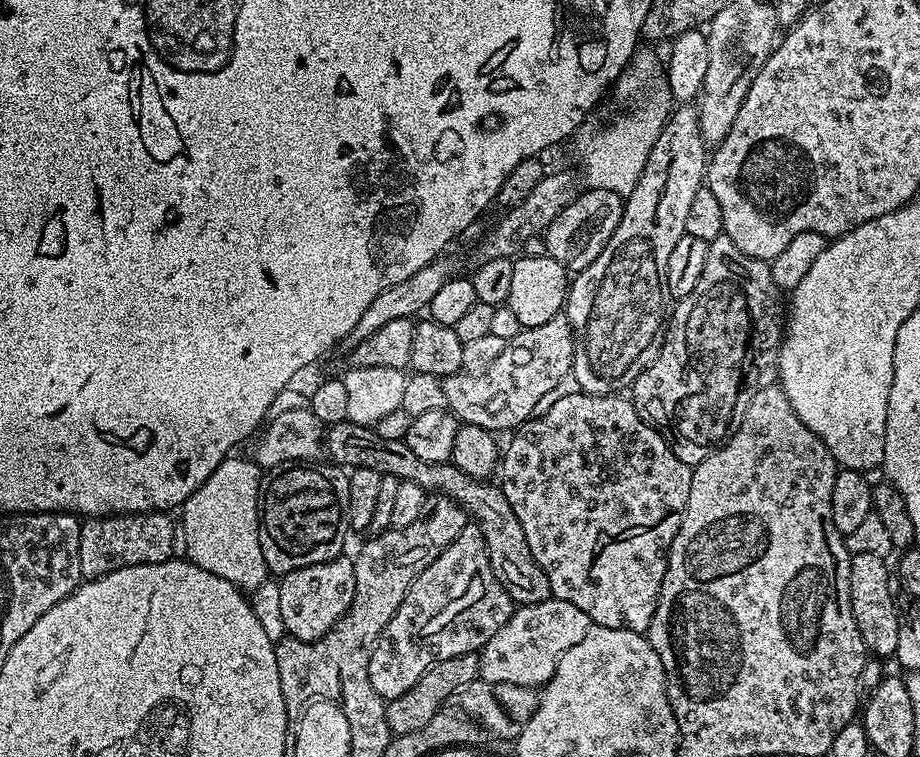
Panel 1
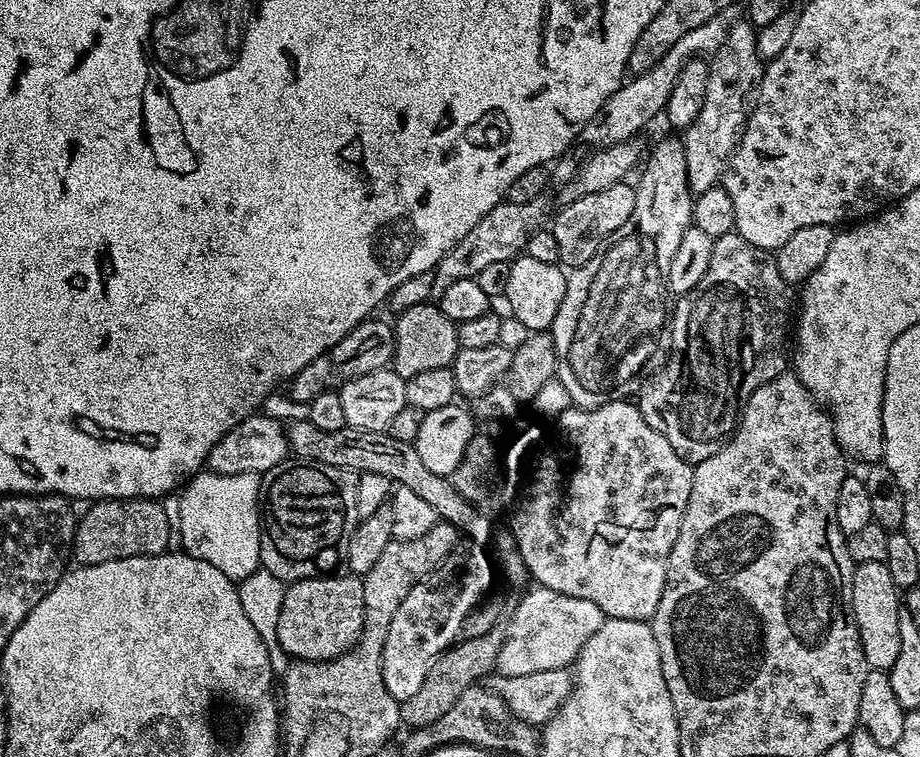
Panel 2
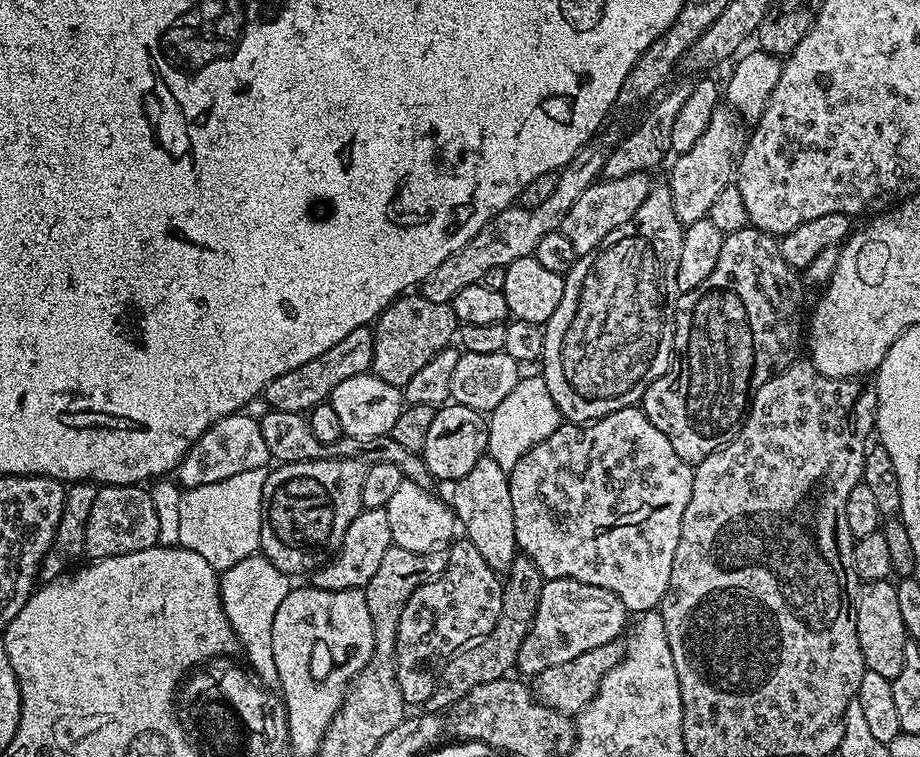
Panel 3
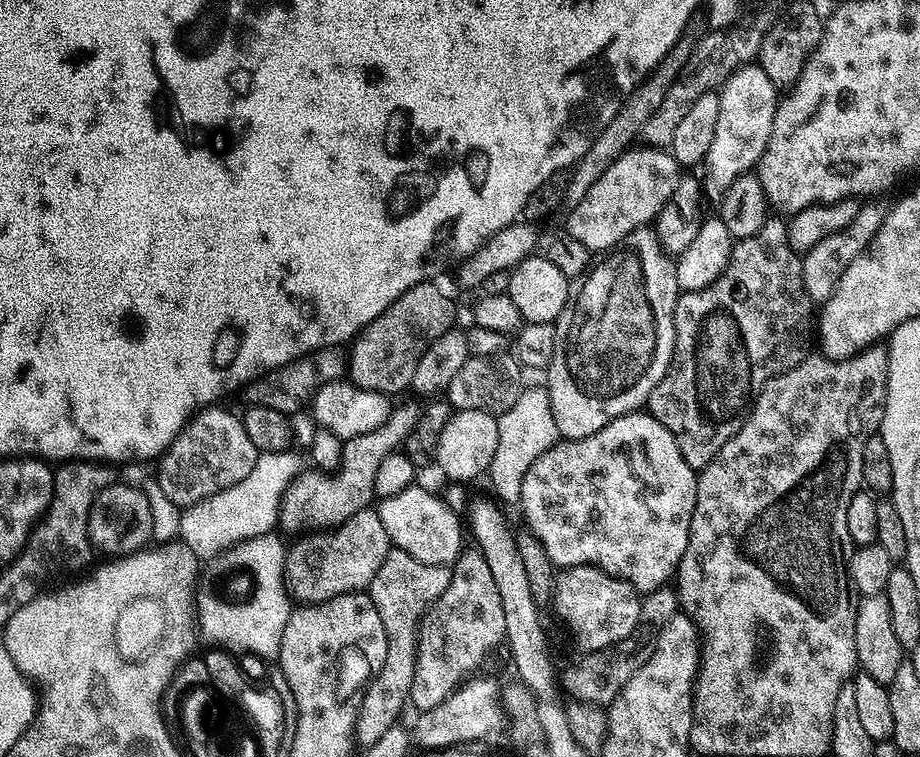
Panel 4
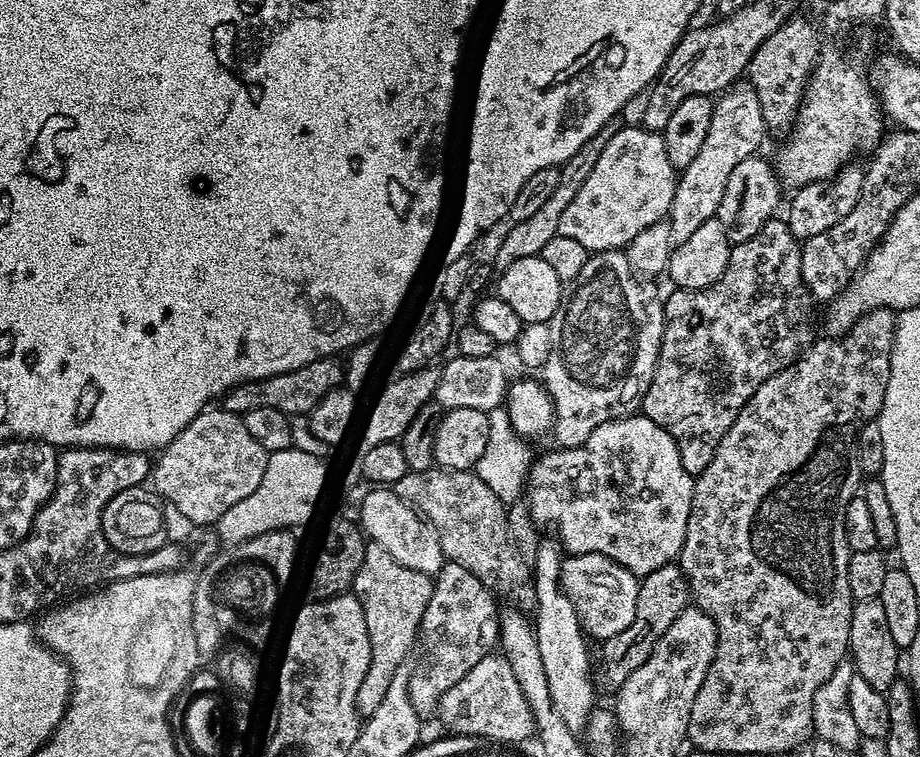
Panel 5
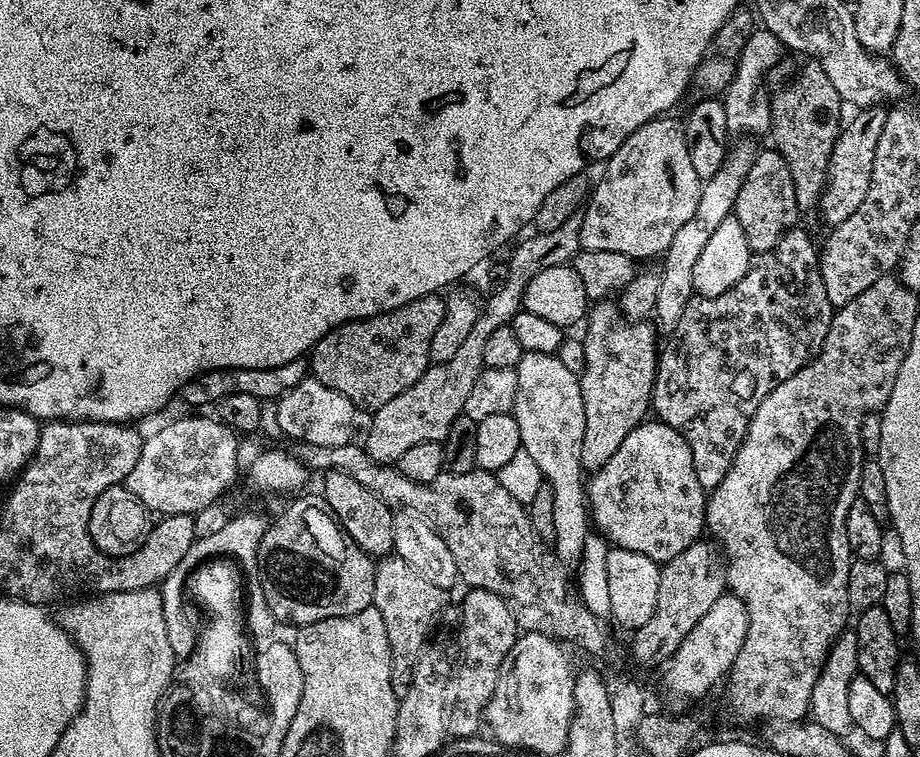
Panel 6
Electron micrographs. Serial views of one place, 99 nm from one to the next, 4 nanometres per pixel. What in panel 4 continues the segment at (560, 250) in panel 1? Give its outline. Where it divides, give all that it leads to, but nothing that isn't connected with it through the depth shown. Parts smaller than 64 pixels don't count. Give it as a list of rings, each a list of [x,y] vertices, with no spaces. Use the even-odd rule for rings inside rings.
[[[633,146],[616,159],[614,166],[610,166],[594,186],[586,190],[582,202],[571,205],[567,235],[578,238],[589,253],[607,253],[617,244],[623,244],[634,230],[651,225],[665,211],[681,178],[681,165],[676,163],[671,151]]]

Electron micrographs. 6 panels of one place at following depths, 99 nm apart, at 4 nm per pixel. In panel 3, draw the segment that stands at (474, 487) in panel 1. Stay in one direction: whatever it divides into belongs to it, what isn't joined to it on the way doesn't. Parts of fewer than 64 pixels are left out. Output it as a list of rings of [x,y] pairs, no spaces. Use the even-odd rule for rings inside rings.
[[[273,407],[265,416],[259,417],[262,438],[266,441],[266,450],[273,461],[280,464],[293,464],[294,462],[310,462],[311,460],[359,460],[368,464],[390,462],[402,470],[404,479],[414,482],[418,486],[431,489],[434,478],[424,464],[423,455],[411,452],[400,440],[395,440],[395,435],[375,436],[360,440],[357,436],[343,435],[340,440],[332,444],[323,444],[317,438],[309,424],[309,417],[298,412],[287,412]]]

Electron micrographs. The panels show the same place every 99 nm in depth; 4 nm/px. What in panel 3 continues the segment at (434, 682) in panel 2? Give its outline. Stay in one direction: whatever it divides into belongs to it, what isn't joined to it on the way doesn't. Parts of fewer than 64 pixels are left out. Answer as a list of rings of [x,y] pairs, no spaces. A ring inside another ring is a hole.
[[[518,554],[503,579],[502,614],[494,626],[494,630],[479,640],[451,653],[443,661],[442,675],[438,680],[436,693],[426,705],[429,713],[443,713],[443,708],[456,705],[464,695],[479,685],[485,685],[494,679],[507,677],[516,668],[518,650],[522,650],[522,642],[532,625],[534,614],[538,610],[538,598],[542,598],[544,575],[534,566],[528,556]]]

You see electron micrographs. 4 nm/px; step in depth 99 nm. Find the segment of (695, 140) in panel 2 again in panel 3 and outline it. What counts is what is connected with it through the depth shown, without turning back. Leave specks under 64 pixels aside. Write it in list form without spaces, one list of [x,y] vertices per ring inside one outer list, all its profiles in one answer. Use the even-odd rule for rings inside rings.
[[[716,108],[702,138],[698,138],[690,150],[675,157],[672,178],[668,178],[666,183],[672,191],[674,214],[678,214],[681,224],[687,226],[705,219],[711,213],[718,194],[722,194],[722,190],[733,183],[734,165],[738,160],[738,145],[741,143],[739,126],[738,117],[731,108]]]

